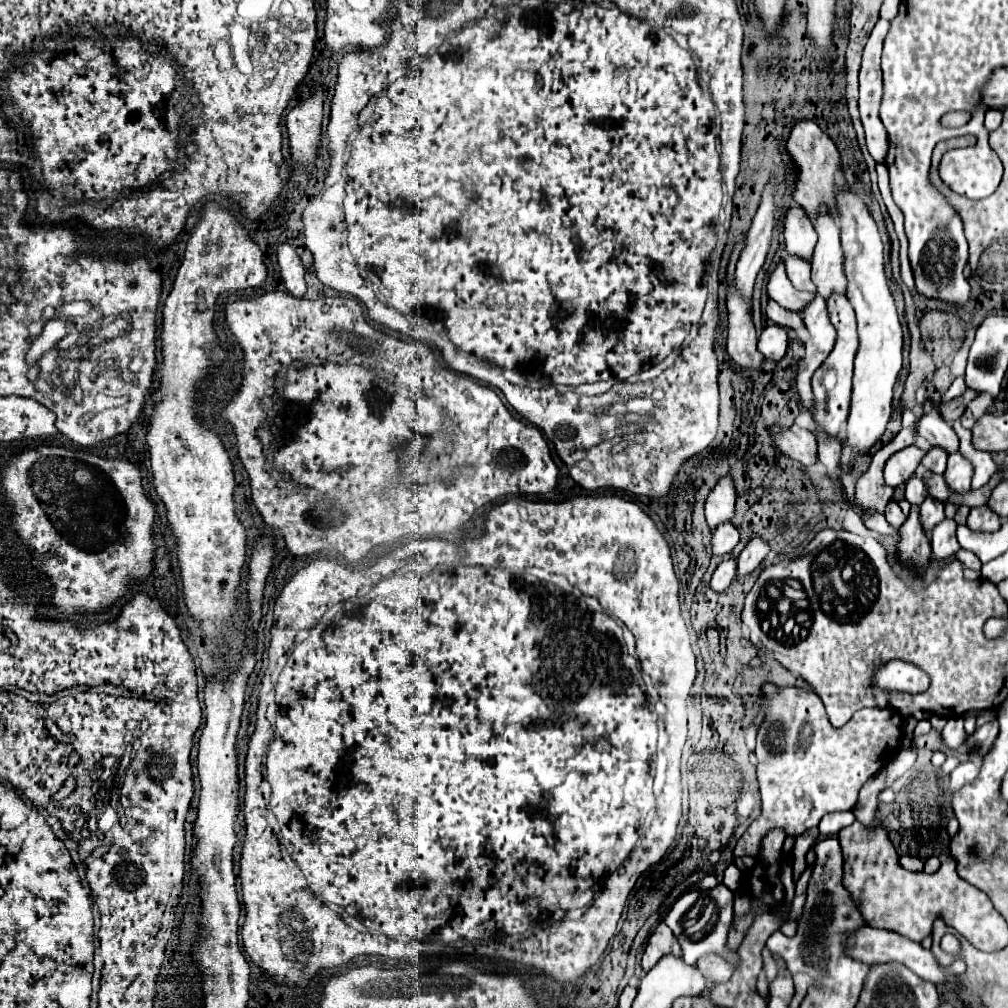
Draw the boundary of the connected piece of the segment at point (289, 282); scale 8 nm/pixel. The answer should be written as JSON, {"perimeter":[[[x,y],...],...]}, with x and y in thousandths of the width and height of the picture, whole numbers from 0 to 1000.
{"perimeter":[[[288,241],[276,243],[276,263],[280,269],[280,277],[284,281],[284,287],[292,295],[302,295],[304,281],[302,281],[302,263],[294,251],[294,247]]]}

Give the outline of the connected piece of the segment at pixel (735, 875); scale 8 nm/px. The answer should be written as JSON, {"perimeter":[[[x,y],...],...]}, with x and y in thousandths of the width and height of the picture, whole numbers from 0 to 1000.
{"perimeter":[[[724,856],[724,858],[720,860],[720,864],[718,864],[716,876],[718,876],[724,884],[732,884],[732,882],[734,882],[734,876],[736,876],[736,864],[734,864],[728,856]]]}

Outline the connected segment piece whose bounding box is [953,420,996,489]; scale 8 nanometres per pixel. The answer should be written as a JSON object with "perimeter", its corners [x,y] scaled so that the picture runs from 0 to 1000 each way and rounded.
{"perimeter":[[[952,417],[946,419],[945,426],[950,430],[954,451],[958,451],[958,453],[966,459],[964,485],[972,485],[972,483],[976,483],[976,481],[982,477],[982,473],[986,471],[986,467],[988,467],[988,459],[982,455],[982,451],[980,451],[978,447],[972,447],[972,445],[966,443],[963,427],[956,426]]]}

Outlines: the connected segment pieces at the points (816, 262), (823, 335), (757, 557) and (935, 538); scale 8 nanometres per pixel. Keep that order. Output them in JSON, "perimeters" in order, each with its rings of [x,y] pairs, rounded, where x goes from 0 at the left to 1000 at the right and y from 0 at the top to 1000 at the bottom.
{"perimeters":[[[[813,213],[808,219],[808,227],[812,231],[812,241],[810,241],[808,257],[806,257],[806,281],[810,283],[810,291],[815,293],[817,297],[823,297],[825,291],[837,293],[841,287],[841,281],[837,271],[837,249],[833,243],[833,225],[825,217],[825,213]]],[[[812,295],[808,297],[808,301],[804,301],[804,305],[800,305],[798,320],[800,320],[800,326],[804,328],[804,336],[798,340],[800,352],[792,364],[790,384],[794,390],[794,400],[800,406],[804,406],[804,402],[806,402],[804,374],[823,352],[823,348],[829,340],[829,324],[825,322],[823,313],[819,309],[819,299],[812,297]]],[[[754,533],[744,535],[744,539],[738,543],[738,547],[734,549],[734,553],[730,555],[730,557],[732,557],[730,574],[740,572],[740,570],[744,570],[748,564],[752,564],[752,561],[758,557],[758,553],[762,551],[762,547],[764,547],[764,543],[762,543]]],[[[937,515],[933,517],[927,525],[925,525],[925,551],[929,555],[942,555],[946,553],[946,549],[952,545],[950,537],[948,537],[948,517],[946,515]]]]}

